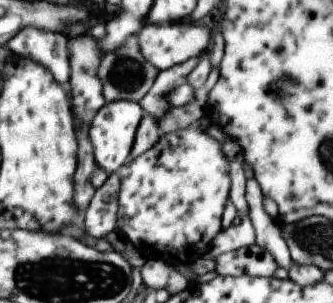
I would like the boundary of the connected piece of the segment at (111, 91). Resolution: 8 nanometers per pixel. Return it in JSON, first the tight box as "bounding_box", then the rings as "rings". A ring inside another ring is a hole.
{"bounding_box":[99,33,161,104],"rings":[[[134,33],[122,46],[119,46],[119,49],[105,54],[101,62],[99,76],[105,86],[105,97],[108,104],[119,101],[140,103],[152,90],[158,75],[161,73],[159,68],[144,56],[139,44],[139,33]]]}

